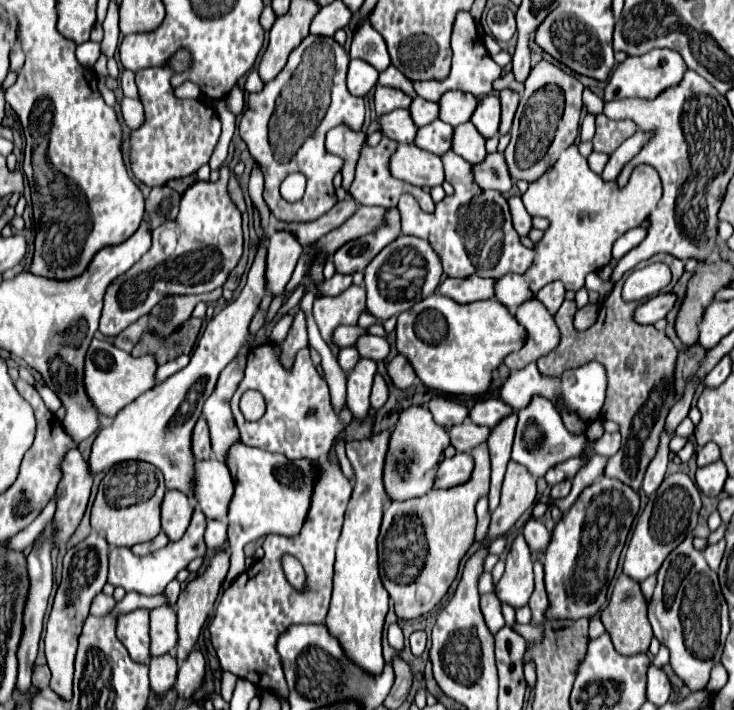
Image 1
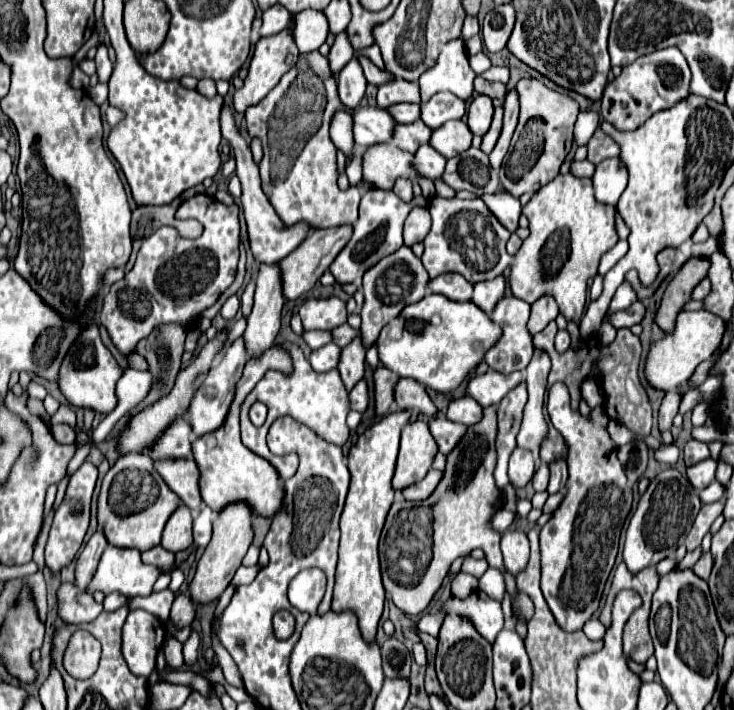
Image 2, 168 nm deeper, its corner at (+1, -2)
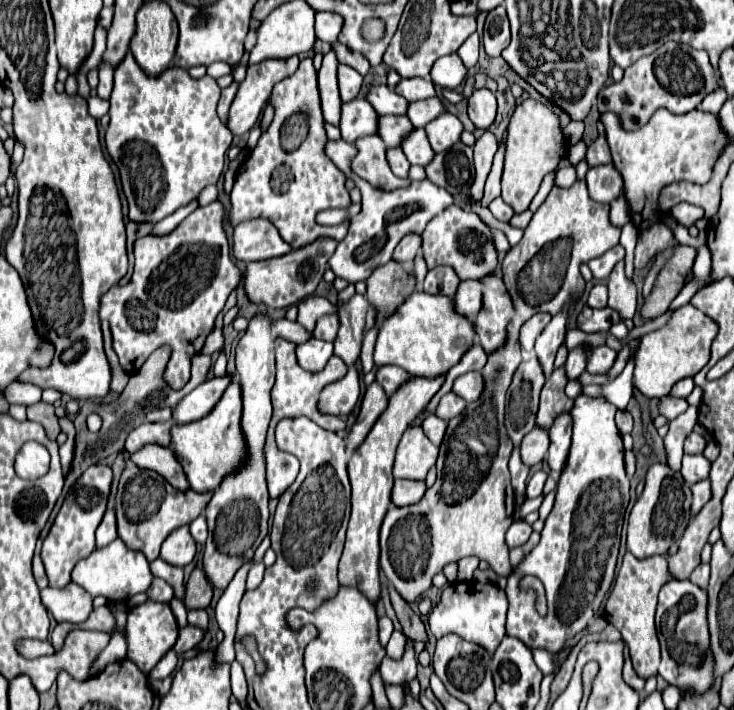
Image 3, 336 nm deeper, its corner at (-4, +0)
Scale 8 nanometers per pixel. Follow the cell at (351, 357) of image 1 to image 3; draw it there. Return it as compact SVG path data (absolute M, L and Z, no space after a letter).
M312 337L310 341L296 347L296 355L298 355L298 363L306 371L320 371L334 353L332 353L332 343Z

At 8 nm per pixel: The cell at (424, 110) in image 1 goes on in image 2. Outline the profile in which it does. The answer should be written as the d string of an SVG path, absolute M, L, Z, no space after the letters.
M397 103L387 107L387 111L395 119L395 123L411 123L419 119L419 105L415 103Z

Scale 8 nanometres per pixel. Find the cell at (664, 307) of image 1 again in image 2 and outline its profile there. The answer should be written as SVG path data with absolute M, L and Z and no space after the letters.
M635 301L631 307L609 315L609 323L611 323L615 329L631 327L631 325L635 325L635 323L641 323L643 315L645 315L645 307L643 307L639 301Z

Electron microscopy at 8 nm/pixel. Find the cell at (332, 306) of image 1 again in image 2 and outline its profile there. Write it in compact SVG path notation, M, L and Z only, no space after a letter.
M337 297L329 299L307 299L299 307L299 315L305 329L329 329L347 321L345 301Z

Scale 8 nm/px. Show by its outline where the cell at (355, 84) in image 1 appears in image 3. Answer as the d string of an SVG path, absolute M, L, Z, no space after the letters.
M340 65L338 67L338 85L340 85L342 101L356 99L362 89L362 81L364 81L364 77L360 73L356 73L356 69L352 69L348 65Z

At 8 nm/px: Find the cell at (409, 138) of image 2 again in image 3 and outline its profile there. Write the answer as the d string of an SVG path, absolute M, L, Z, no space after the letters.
M386 115L378 121L378 135L384 139L388 147L400 147L400 141L408 137L408 133L414 129L414 125L408 121L408 117L394 117Z

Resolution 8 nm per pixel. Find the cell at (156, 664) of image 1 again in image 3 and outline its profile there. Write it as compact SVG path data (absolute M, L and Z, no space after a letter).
M188 625L188 627L180 629L180 637L178 637L176 645L174 645L174 651L176 651L178 655L190 651L192 647L196 647L196 645L200 643L202 635L204 635L204 633L202 633L198 627L190 627L190 625Z

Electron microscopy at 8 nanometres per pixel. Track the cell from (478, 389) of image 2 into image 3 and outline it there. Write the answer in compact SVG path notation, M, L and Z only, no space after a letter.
M466 373L454 381L452 391L466 399L468 403L478 401L480 393L484 393L484 377L482 373Z

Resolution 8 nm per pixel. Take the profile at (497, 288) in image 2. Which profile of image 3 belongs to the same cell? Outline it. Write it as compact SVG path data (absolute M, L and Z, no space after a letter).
M474 279L462 281L458 287L458 293L454 295L454 305L456 305L458 313L474 319L476 313L480 311L480 305L482 305L480 281L474 281Z

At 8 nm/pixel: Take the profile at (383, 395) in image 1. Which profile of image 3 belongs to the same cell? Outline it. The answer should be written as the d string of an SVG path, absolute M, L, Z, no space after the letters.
M354 367L348 369L346 377L324 387L320 395L320 411L330 415L350 415L360 399L360 375Z

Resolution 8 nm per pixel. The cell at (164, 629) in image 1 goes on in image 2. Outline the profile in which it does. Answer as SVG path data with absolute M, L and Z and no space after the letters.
M177 593L171 607L171 619L175 621L177 627L191 625L191 621L195 619L195 603L187 593Z

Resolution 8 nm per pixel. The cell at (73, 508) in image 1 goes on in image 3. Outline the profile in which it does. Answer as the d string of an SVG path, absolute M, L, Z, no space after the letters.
M92 465L88 467L82 477L74 483L72 491L68 493L60 513L56 515L52 529L42 545L42 561L48 573L50 587L64 587L70 583L70 573L74 565L88 557L88 553L94 551L94 531L102 521L102 515L106 511L106 501L110 493L112 483L112 469L108 465Z

